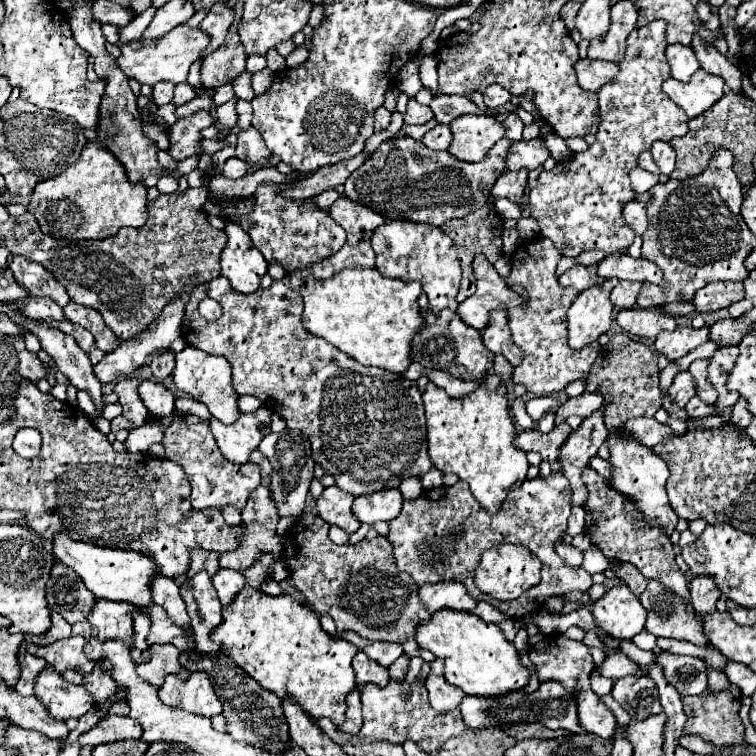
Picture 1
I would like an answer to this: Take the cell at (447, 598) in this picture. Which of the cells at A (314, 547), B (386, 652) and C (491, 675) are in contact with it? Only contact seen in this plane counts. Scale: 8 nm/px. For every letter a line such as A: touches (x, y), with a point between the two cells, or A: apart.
A: touches (422, 603)
B: apart
C: touches (452, 610)

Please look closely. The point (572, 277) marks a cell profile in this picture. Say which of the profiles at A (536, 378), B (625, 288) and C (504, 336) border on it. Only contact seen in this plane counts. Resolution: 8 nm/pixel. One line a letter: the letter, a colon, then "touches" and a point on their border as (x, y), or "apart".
A: touches (567, 286)
B: apart
C: apart

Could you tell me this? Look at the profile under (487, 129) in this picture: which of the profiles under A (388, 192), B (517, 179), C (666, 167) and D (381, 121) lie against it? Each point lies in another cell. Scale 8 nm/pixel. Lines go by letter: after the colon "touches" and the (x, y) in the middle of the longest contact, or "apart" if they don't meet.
A: touches (474, 161)
B: apart
C: apart
D: apart

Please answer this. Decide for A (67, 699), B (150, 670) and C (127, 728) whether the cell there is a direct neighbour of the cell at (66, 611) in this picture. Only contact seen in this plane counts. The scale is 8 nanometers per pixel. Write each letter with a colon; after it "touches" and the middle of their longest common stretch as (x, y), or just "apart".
A: apart
B: apart
C: apart

